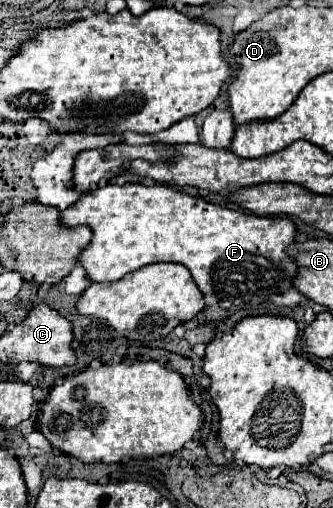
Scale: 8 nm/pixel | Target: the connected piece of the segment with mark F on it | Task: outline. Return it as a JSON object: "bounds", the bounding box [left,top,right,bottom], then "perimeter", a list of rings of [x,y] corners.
{"bounds":[61,183,297,315],"perimeter":[[[107,183],[87,195],[61,213],[63,225],[89,225],[93,229],[93,241],[79,255],[79,265],[85,267],[91,281],[119,281],[123,275],[153,263],[181,263],[185,265],[203,295],[215,295],[219,301],[241,299],[247,315],[275,315],[273,295],[281,295],[291,289],[297,277],[297,261],[287,255],[287,247],[297,243],[297,227],[289,217],[263,217],[245,211],[233,211],[203,197],[175,191],[169,185],[143,185]]]}

